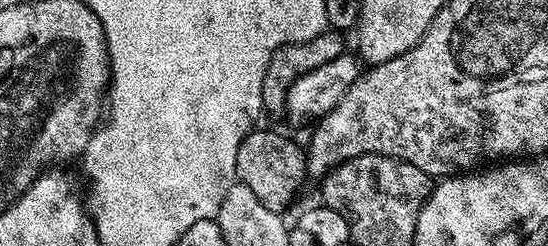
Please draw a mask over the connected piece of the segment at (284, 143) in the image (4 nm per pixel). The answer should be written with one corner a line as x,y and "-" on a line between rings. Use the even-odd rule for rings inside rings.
253,128
242,140
238,148
236,176
239,185
250,188
266,208
277,212
284,209
296,198
296,193
304,186
308,174
308,159
302,146
292,138
279,134
276,130

